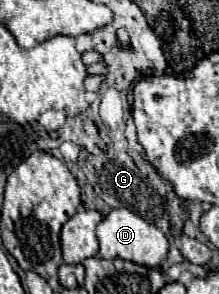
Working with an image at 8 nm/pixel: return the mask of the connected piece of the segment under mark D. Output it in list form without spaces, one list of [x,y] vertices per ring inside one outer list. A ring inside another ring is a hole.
[[[115,208],[111,210],[105,220],[97,226],[97,238],[99,238],[99,256],[101,258],[121,258],[129,260],[147,268],[159,268],[161,262],[167,258],[169,252],[169,242],[167,236],[153,224],[145,222],[137,214],[133,214],[127,208]]]

